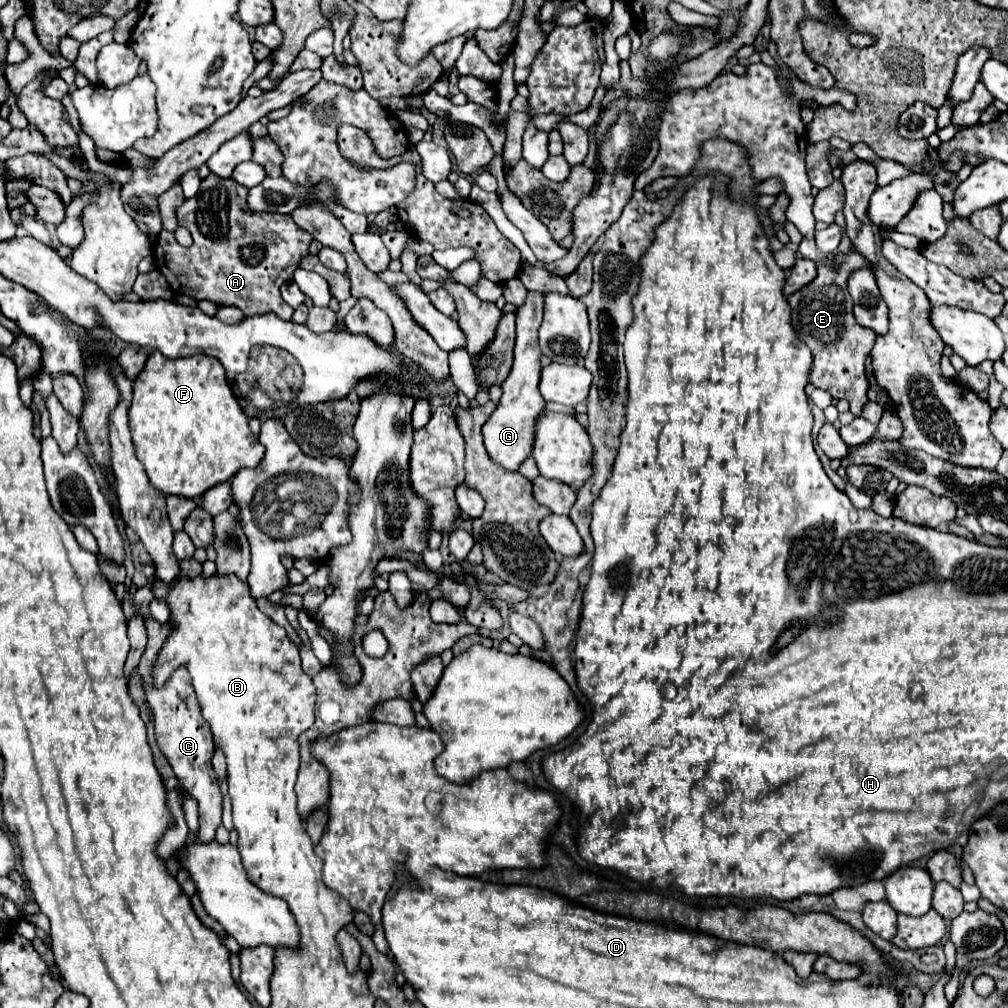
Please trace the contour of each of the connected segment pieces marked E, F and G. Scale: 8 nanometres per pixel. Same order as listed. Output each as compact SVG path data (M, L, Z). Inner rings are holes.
M833 252L833 260L833 264L821 264L817 268L815 280L811 280L795 294L787 296L787 302L793 312L793 326L799 334L799 340L807 340L807 344L811 344L813 366L809 372L809 382L829 392L837 400L845 398L851 404L851 412L859 416L865 402L869 402L869 380L865 374L865 360L873 348L875 332L857 324L853 316L853 300L847 290L847 280L855 270L871 268L874 271L875 266L855 252Z
M153 352L133 382L131 440L149 482L165 494L199 498L211 486L227 482L239 468L257 466L265 448L253 440L247 422L227 384L225 368L211 356L169 360Z
M529 292L523 306L517 310L517 344L515 344L515 362L511 368L511 374L503 382L503 396L495 408L495 412L489 416L489 420L483 424L483 438L485 448L495 460L497 466L501 466L507 472L515 472L519 464L531 454L531 440L533 440L533 424L535 418L543 412L545 400L539 394L539 372L541 372L541 352L537 344L537 330L543 320L543 294Z

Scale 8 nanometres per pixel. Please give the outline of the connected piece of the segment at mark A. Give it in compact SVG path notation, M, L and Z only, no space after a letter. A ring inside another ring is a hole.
M209 174L203 182L199 192L185 200L177 208L177 222L179 226L187 228L193 236L193 244L189 248L183 248L175 240L175 232L163 230L157 236L157 244L153 246L153 258L157 270L167 278L169 286L177 294L187 294L195 300L211 300L215 304L235 304L243 310L245 316L255 316L263 312L275 312L283 320L291 320L293 308L287 306L279 294L279 288L283 282L291 280L299 260L307 256L311 236L309 232L301 230L289 214L255 214L247 210L247 188L235 184L233 178L219 178L215 174Z

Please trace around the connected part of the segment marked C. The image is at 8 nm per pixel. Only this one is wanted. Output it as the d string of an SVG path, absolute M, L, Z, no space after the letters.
M151 616L145 618L145 628L147 628L147 648L145 654L141 656L139 662L139 674L143 678L145 686L145 696L153 712L155 720L155 736L161 752L169 760L173 772L177 774L179 786L185 788L197 802L199 802L199 838L201 840L211 840L215 838L215 830L221 824L221 802L223 796L219 792L217 776L211 768L211 756L213 756L213 740L211 740L211 730L207 728L207 722L201 718L199 712L199 702L195 700L195 692L191 686L191 676L185 668L179 668L179 676L171 678L169 684L165 684L161 690L157 690L151 682L151 668L155 662L155 656L167 638L169 624L159 624Z

